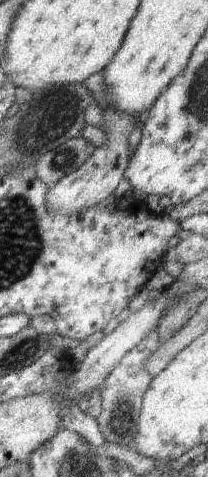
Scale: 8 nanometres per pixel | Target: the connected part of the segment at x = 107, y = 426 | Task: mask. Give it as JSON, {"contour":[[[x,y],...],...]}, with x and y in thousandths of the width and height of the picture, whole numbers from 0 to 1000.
{"contour":[[[745,690],[611,740],[591,757],[505,792],[500,807],[486,811],[490,864],[462,883],[514,927],[582,927],[635,935],[630,925],[659,899],[683,836],[736,795],[726,784],[668,769],[683,765],[678,757],[707,755],[764,725],[760,698]]]}

